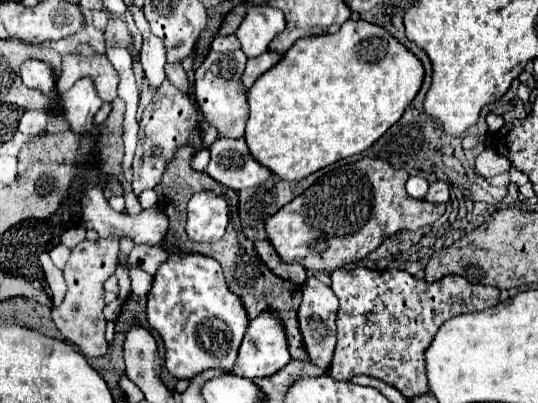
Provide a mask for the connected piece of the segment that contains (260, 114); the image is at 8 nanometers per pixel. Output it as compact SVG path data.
M347 19L333 35L313 35L295 41L281 63L255 81L247 93L249 121L245 141L253 157L277 177L301 181L339 159L369 149L403 117L405 109L419 93L423 77L423 63L389 31L363 19Z

